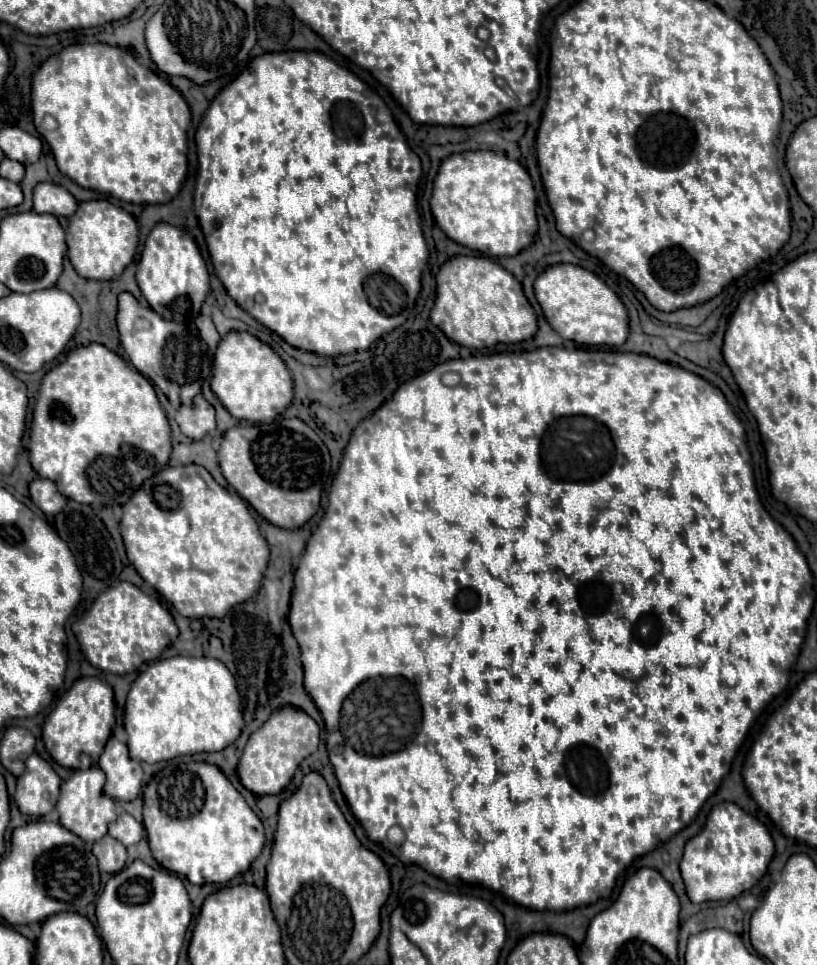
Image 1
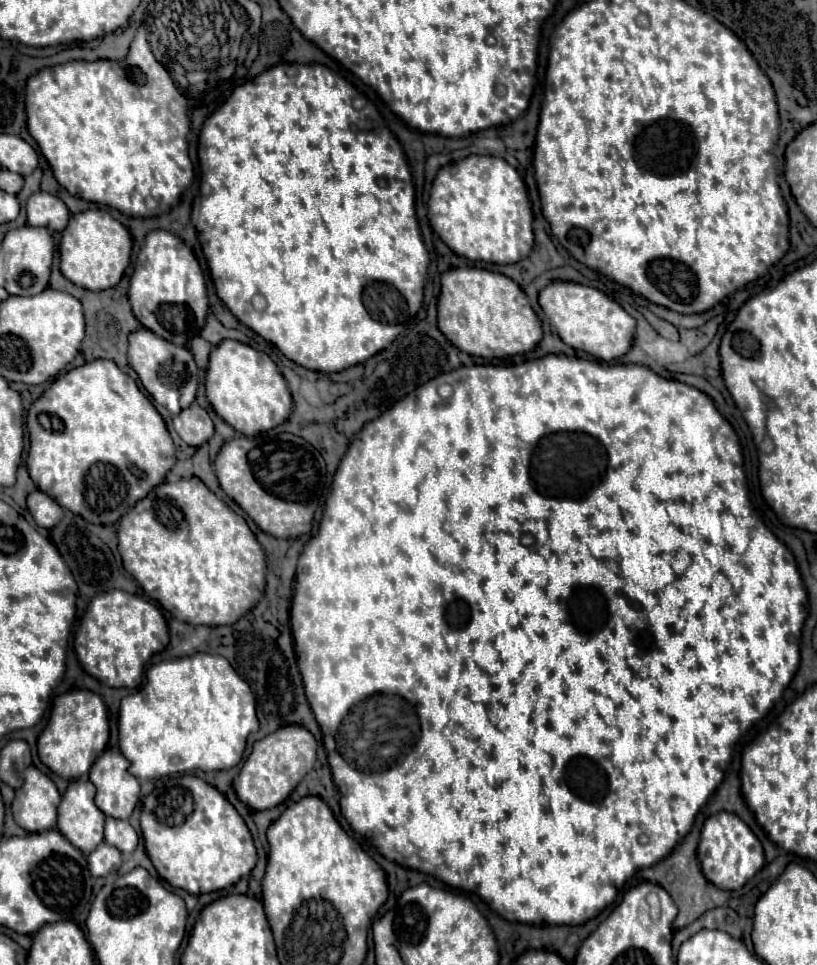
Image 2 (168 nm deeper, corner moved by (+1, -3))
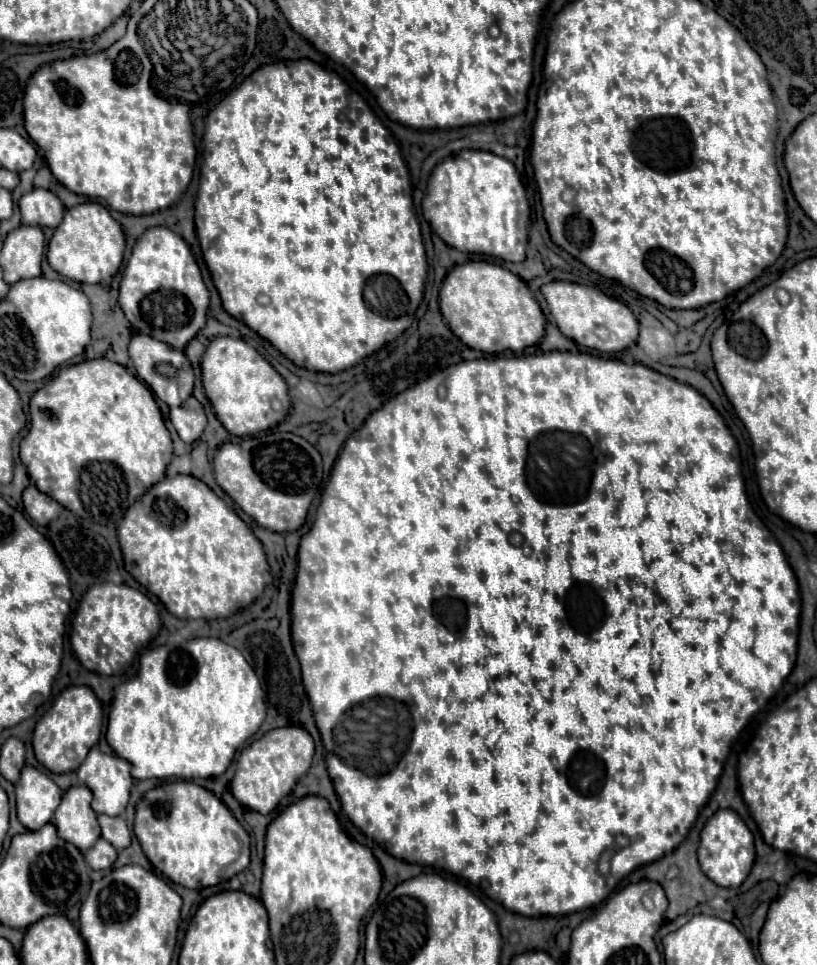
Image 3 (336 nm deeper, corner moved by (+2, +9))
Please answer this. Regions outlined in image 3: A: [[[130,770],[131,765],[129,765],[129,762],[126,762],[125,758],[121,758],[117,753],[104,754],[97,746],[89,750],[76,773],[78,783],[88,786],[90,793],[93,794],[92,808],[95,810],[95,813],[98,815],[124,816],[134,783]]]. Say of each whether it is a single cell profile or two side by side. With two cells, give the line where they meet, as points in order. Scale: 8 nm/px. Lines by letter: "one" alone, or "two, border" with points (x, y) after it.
A: one

